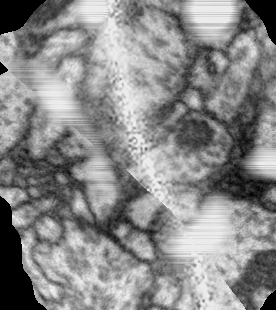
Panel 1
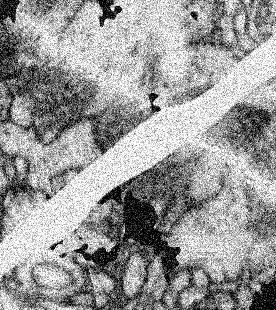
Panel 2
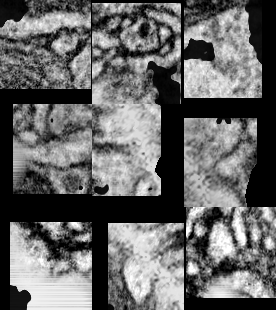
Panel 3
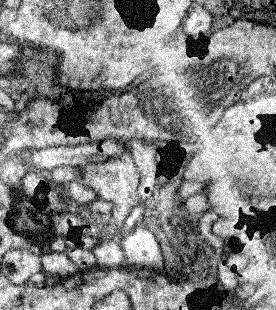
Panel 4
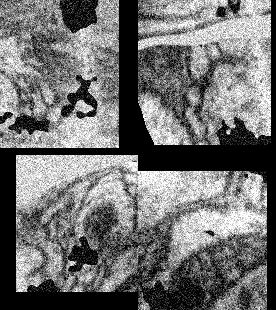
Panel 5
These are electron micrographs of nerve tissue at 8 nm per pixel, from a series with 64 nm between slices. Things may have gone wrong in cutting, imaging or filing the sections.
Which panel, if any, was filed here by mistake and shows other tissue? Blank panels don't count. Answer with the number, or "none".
1

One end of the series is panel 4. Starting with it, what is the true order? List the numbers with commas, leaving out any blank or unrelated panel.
4, 3, 2, 5

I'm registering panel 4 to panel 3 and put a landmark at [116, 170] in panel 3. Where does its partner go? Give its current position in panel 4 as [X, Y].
[40, 26]

